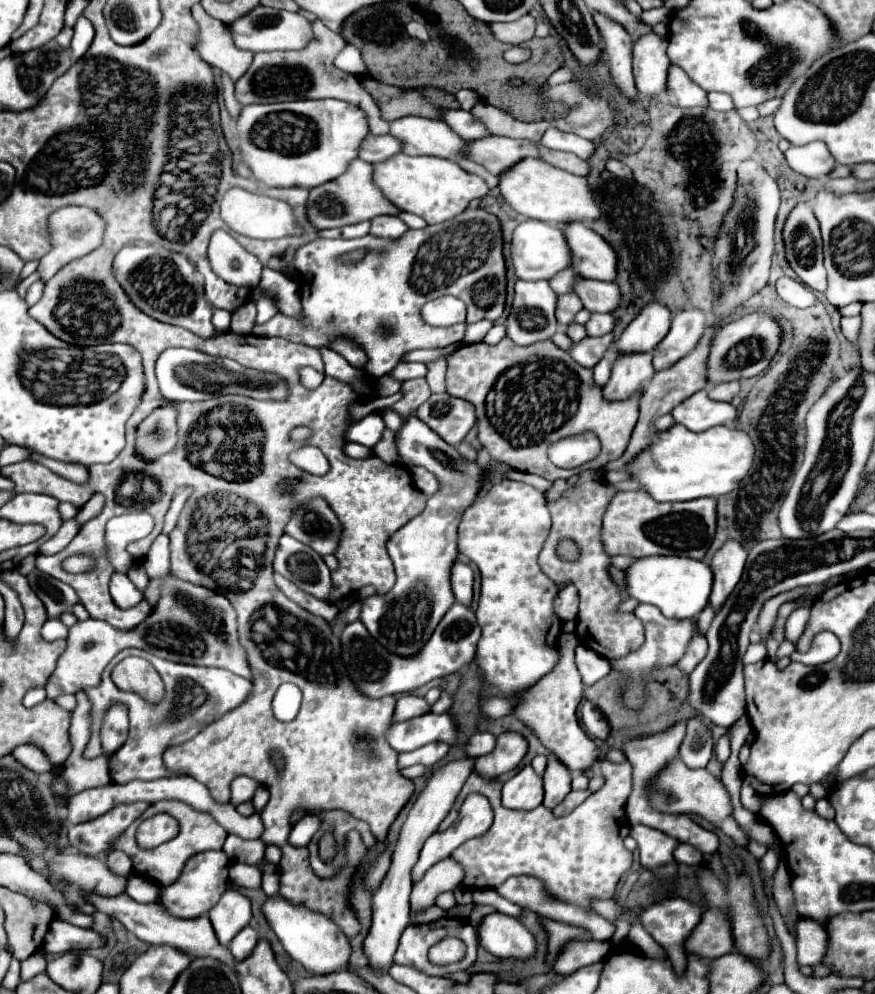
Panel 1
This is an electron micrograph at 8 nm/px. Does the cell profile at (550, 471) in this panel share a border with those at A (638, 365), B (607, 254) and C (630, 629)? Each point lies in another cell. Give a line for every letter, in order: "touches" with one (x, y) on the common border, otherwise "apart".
A: touches (618, 400)
B: apart
C: touches (569, 477)

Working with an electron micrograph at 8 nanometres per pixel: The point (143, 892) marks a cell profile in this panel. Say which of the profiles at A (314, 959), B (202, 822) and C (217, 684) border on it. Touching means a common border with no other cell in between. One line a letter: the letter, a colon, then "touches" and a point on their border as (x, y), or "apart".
A: apart
B: touches (147, 877)
C: apart

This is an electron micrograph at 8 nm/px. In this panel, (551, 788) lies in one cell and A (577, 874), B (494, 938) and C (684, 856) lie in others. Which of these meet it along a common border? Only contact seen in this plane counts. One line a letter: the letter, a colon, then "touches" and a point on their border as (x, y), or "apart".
A: touches (546, 807)
B: apart
C: apart

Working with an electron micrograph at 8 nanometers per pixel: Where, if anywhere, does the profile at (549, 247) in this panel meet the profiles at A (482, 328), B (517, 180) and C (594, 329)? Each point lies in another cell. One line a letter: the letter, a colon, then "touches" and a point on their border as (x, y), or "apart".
A: apart
B: touches (543, 221)
C: apart

